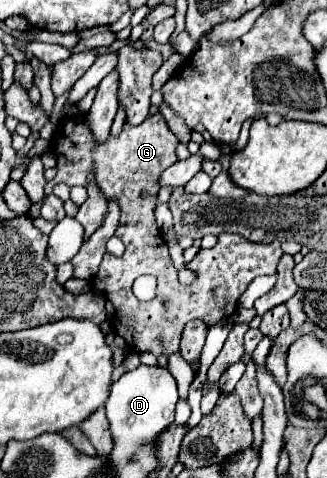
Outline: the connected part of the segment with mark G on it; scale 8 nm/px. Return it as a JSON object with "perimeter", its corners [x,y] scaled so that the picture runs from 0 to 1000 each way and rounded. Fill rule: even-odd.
{"perimeter":[[[492,236],[450,245],[431,262],[376,262],[376,274],[358,287],[333,287],[321,299],[297,303],[260,262],[254,245],[205,245],[180,257],[162,282],[162,316],[174,328],[174,370],[147,379],[135,391],[135,412],[113,429],[95,429],[89,454],[119,454],[119,433],[138,414],[159,404],[168,383],[260,387],[266,358],[291,354],[291,374],[327,416],[358,416],[370,425],[370,462],[352,492],[382,513],[382,533],[364,542],[321,529],[297,575],[284,579],[284,600],[297,609],[327,613],[352,642],[339,684],[382,718],[413,734],[462,734],[474,743],[523,743],[547,730],[547,701],[572,672],[615,667],[633,680],[657,680],[664,672],[719,655],[725,630],[761,592],[792,575],[841,575],[847,550],[859,542],[859,513],[829,508],[774,508],[737,492],[676,487],[670,504],[645,521],[615,521],[609,533],[572,554],[602,571],[602,584],[584,596],[554,596],[541,584],[541,567],[523,554],[517,521],[498,496],[474,475],[474,416],[486,404],[480,374],[486,366],[541,337],[535,308],[541,287],[517,274]],[[425,575],[474,575],[480,579],[480,621],[431,634],[401,600]]]}

